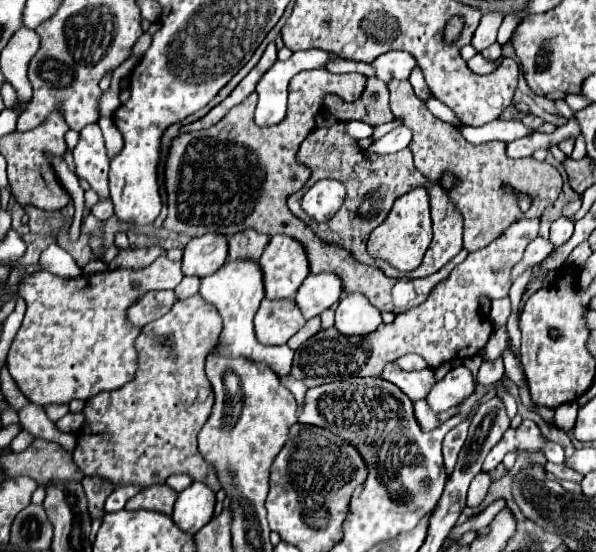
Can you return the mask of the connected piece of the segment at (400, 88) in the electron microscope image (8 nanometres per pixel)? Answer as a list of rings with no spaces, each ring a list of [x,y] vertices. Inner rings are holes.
[[[407,79],[393,81],[387,87],[391,91],[393,115],[397,119],[401,119],[401,123],[407,129],[413,131],[409,149],[413,151],[417,171],[429,183],[439,185],[439,187],[441,187],[441,179],[445,173],[451,173],[457,179],[457,185],[447,189],[447,195],[451,197],[451,201],[455,203],[457,211],[463,217],[463,249],[465,251],[473,253],[473,251],[487,247],[491,241],[495,241],[499,237],[499,233],[503,233],[517,219],[541,217],[541,215],[537,215],[537,211],[533,211],[533,207],[527,213],[523,213],[517,207],[515,199],[501,191],[503,183],[513,185],[521,193],[533,195],[533,191],[535,191],[537,201],[545,201],[545,205],[551,205],[559,197],[563,179],[561,179],[561,173],[553,165],[547,165],[545,161],[535,161],[533,157],[511,159],[511,157],[507,157],[507,151],[505,151],[507,145],[503,141],[489,141],[489,143],[473,145],[473,143],[465,141],[463,135],[453,125],[431,115],[429,109],[425,107],[425,103],[421,99],[417,99],[417,95]],[[497,145],[503,145],[503,147],[497,149]],[[519,167],[525,167],[525,169],[519,169]]]

